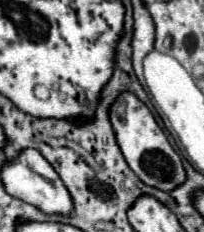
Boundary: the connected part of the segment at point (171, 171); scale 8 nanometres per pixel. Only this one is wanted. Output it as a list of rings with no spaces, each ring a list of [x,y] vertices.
[[[121,93],[119,99],[111,107],[111,123],[117,133],[117,143],[129,163],[129,167],[135,171],[135,175],[149,187],[157,187],[161,191],[173,191],[187,179],[183,163],[179,153],[171,147],[167,141],[163,129],[153,119],[151,111],[145,107],[143,101],[139,101],[133,93]]]

